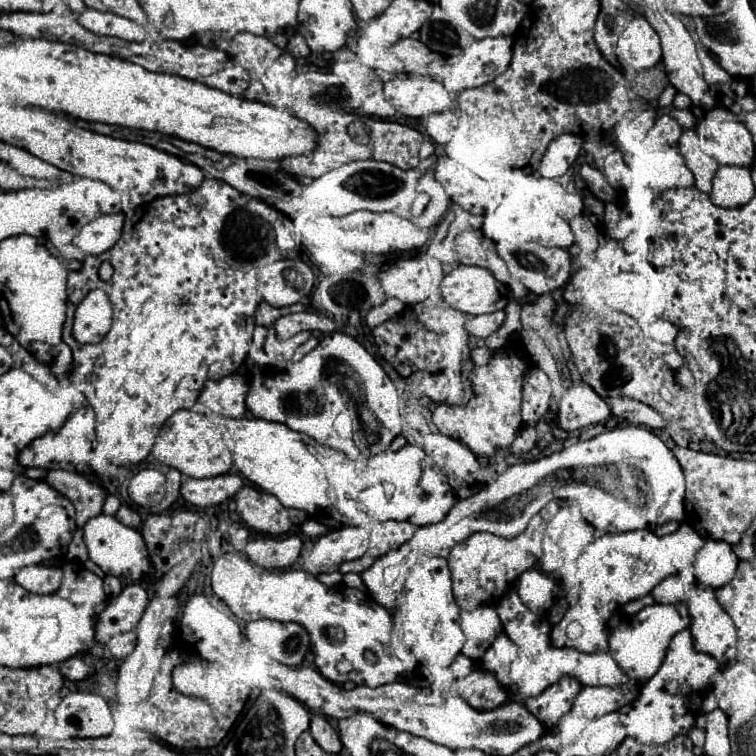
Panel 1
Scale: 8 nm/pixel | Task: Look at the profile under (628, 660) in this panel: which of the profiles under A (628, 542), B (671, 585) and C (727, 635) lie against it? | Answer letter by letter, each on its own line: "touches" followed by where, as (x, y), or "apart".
A: touches (607, 640)
B: touches (669, 603)
C: touches (688, 613)

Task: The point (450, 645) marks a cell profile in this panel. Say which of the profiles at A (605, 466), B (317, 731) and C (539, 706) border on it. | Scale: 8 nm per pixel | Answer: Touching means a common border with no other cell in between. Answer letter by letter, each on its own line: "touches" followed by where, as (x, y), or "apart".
A: touches (414, 565)
B: apart
C: apart

